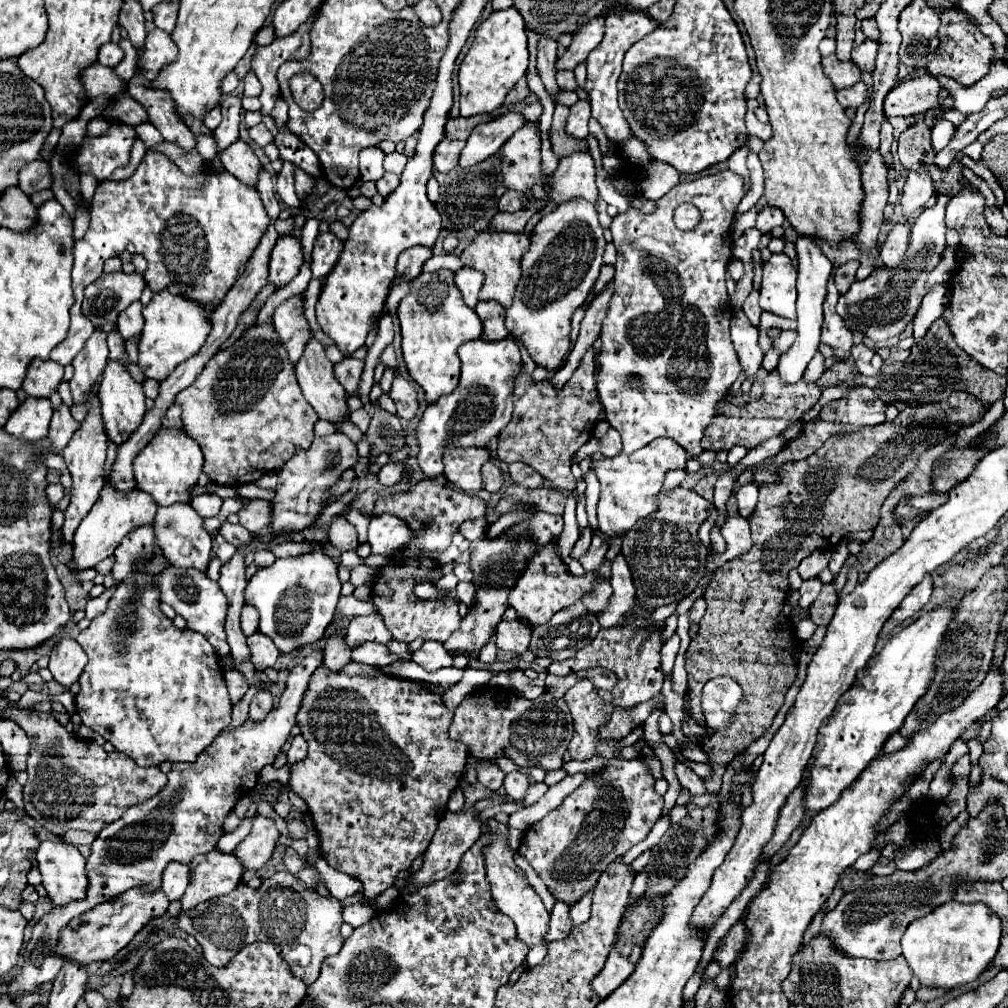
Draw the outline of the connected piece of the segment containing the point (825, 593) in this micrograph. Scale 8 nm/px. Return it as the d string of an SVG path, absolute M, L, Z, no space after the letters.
M825 584L819 598L813 602L811 606L811 620L815 624L829 624L831 622L831 616L835 612L835 606L837 606L837 592L831 584Z

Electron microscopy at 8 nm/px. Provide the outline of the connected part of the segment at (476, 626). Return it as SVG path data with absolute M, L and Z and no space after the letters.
M537 512L533 518L523 520L507 530L507 534L513 534L509 540L509 546L501 546L501 540L495 540L493 544L479 544L471 552L471 570L473 570L473 584L477 588L475 594L475 606L469 610L469 614L461 620L461 626L457 632L449 636L449 640L443 644L447 652L467 652L475 654L481 650L483 644L489 642L493 626L501 622L501 616L505 612L509 586L517 580L517 574L521 574L521 566L525 566L525 558L533 554L533 542L549 542L549 538L559 536L563 530L563 518Z

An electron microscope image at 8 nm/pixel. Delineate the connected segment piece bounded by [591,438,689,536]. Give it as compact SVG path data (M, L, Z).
M659 438L651 444L643 446L641 450L633 454L617 454L613 458L605 460L593 460L593 468L597 472L597 478L601 482L601 498L597 504L597 520L599 530L605 536L619 536L625 534L639 518L645 518L653 510L657 510L657 492L663 486L663 478L673 468L685 468L685 462L689 460L689 454L683 446L677 446L677 442Z

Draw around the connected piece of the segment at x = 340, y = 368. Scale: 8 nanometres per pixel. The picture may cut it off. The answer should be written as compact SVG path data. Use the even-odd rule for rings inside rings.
M343 358L333 366L337 382L347 390L347 394L353 394L359 386L361 374L363 374L363 362L355 358Z

